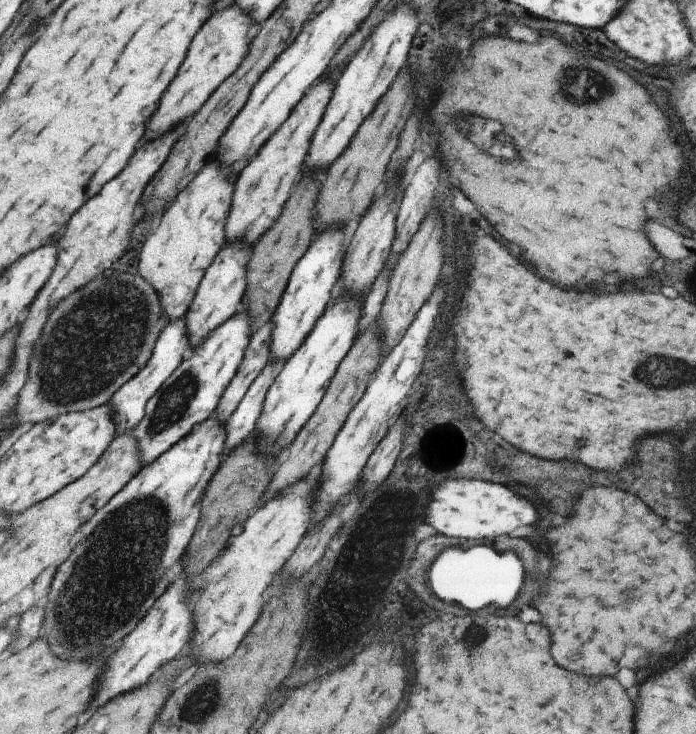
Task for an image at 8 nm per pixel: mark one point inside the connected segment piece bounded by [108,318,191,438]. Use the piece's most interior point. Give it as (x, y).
(129, 404)

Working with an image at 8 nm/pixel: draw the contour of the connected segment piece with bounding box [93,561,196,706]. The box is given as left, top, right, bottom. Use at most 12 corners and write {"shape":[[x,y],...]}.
{"shape":[[186,562],[115,648],[95,706],[146,685],[194,635]]}

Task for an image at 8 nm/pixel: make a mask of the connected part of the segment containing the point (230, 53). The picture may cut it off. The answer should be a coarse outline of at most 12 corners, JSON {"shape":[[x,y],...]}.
{"shape":[[237,4],[211,16],[145,140],[186,125],[241,66],[257,31]]}

